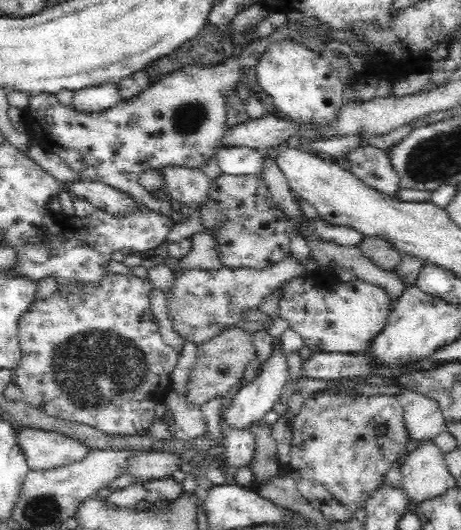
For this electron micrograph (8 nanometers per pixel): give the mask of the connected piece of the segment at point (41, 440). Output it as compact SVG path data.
M22 427L18 431L20 446L31 471L62 468L83 461L90 446L72 436L40 428Z

